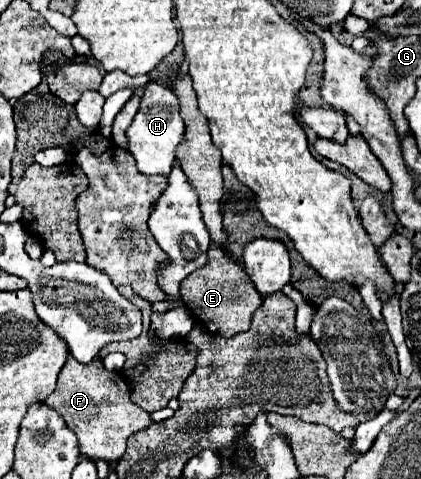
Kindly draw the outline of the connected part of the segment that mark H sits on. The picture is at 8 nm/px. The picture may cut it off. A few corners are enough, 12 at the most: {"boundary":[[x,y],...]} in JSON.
{"boundary":[[145,86],[127,130],[139,172],[169,176],[185,124],[175,92]]}

